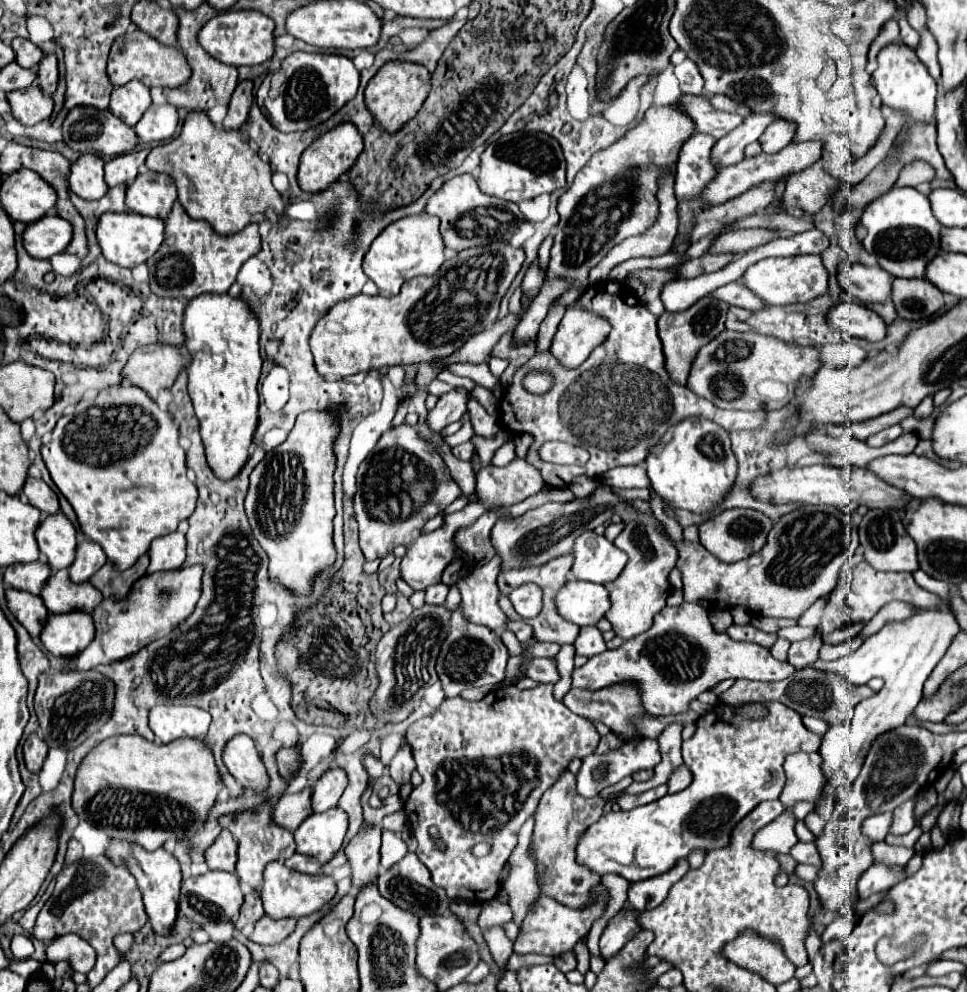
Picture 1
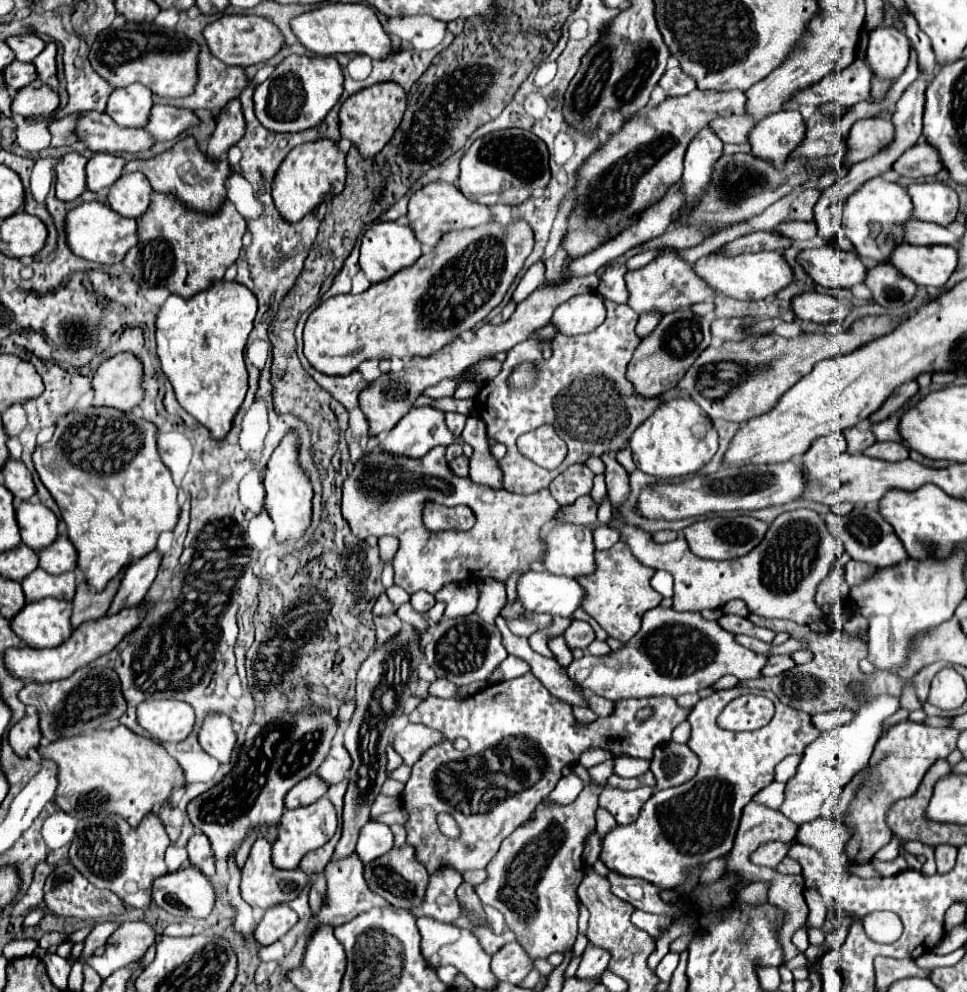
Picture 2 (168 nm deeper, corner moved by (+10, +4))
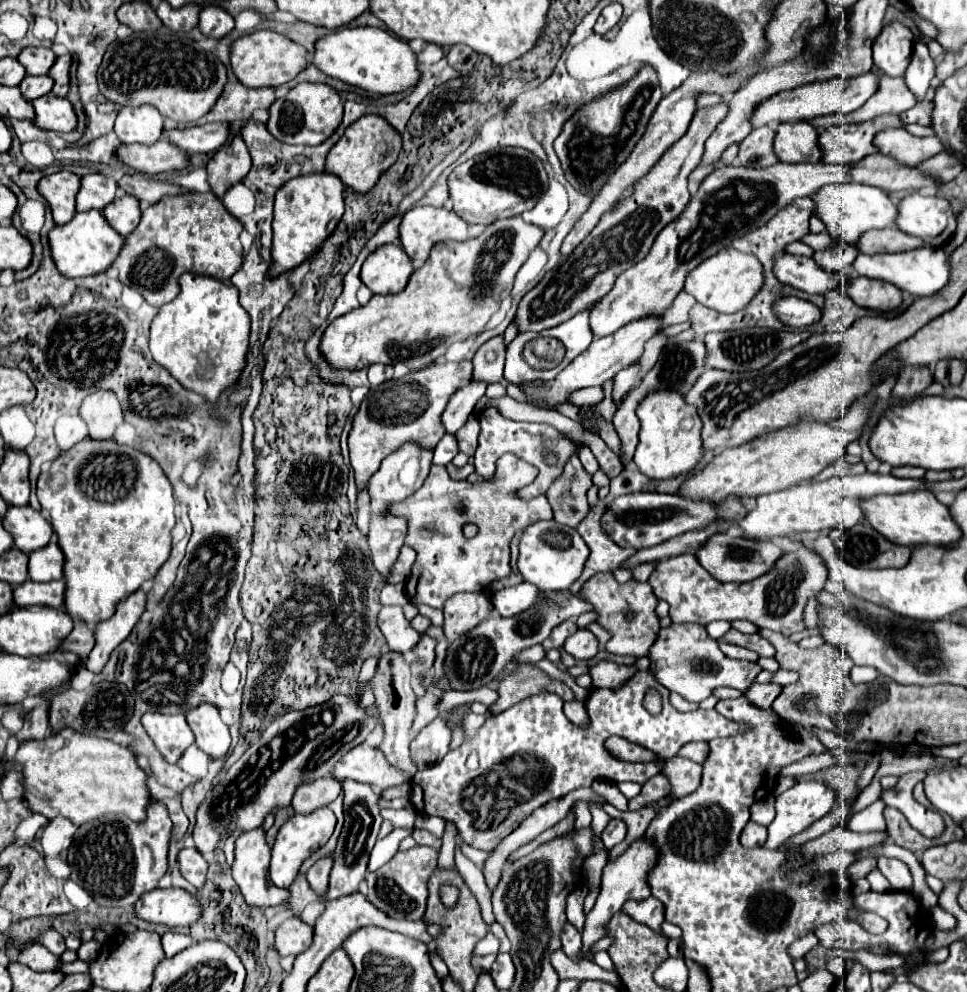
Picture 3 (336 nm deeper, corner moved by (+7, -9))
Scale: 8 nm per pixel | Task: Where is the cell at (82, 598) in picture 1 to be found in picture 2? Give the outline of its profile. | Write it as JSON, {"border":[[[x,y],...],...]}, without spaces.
{"border":[[[36,569],[22,579],[22,591],[26,601],[40,601],[44,597],[72,601],[76,593],[76,573],[68,571],[62,575],[50,575],[42,569]]]}

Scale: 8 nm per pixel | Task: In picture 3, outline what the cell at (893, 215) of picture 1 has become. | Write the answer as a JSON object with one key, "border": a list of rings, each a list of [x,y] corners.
{"border":[[[831,184],[821,188],[813,196],[817,208],[815,214],[825,222],[827,230],[833,236],[839,236],[851,246],[857,246],[857,240],[861,234],[873,228],[887,228],[895,224],[897,218],[897,206],[889,200],[889,196],[873,186],[863,186],[863,184]]]}

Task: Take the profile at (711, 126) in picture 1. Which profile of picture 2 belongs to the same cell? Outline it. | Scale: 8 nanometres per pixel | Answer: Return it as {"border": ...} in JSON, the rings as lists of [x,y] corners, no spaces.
{"border":[[[730,115],[730,119],[714,119],[710,127],[720,135],[724,143],[748,143],[748,135],[756,123],[758,121],[750,115]]]}

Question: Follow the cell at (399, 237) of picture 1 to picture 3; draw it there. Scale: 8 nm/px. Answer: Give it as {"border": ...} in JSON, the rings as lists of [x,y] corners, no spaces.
{"border":[[[383,244],[375,252],[371,252],[367,256],[367,260],[363,262],[361,282],[365,286],[369,286],[373,290],[373,294],[397,294],[407,286],[409,276],[413,274],[413,270],[415,270],[413,262],[409,260],[409,256],[401,248],[401,244]]]}

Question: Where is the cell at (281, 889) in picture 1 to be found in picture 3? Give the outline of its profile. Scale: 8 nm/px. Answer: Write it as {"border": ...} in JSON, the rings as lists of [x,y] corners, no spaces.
{"border":[[[261,828],[243,832],[243,836],[237,838],[233,880],[241,888],[241,894],[251,908],[267,908],[263,906],[263,900],[269,888],[269,860],[271,850]]]}

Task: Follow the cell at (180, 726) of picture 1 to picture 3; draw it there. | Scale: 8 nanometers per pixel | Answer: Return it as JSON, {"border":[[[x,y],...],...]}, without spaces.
{"border":[[[147,712],[143,714],[141,724],[153,740],[155,748],[165,756],[169,764],[175,764],[181,754],[195,742],[185,714]]]}

